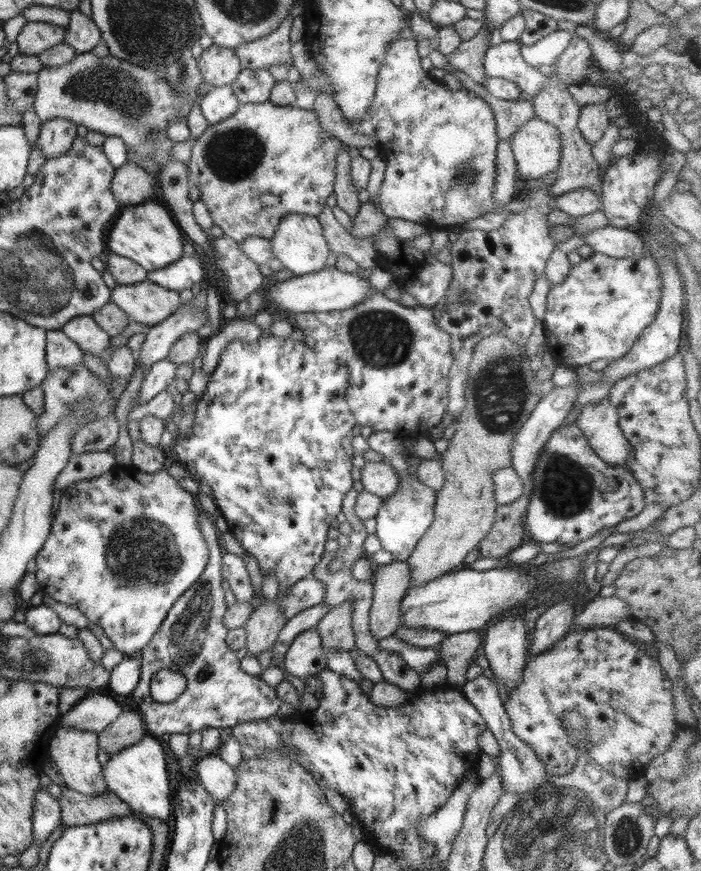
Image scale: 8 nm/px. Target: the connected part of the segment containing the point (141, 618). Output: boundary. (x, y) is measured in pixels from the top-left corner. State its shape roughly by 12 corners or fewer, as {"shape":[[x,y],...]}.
{"shape":[[62,490],[38,589],[140,656],[209,551],[195,495]]}

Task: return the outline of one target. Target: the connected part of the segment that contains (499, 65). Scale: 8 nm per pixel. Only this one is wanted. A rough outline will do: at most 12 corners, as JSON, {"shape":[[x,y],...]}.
{"shape":[[519,41],[486,50],[486,77],[514,82],[525,98],[547,77],[526,62]]}

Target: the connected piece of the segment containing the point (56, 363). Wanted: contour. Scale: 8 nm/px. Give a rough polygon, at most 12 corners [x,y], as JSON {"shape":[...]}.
{"shape":[[47,330],[49,370],[72,370],[84,351],[62,330]]}

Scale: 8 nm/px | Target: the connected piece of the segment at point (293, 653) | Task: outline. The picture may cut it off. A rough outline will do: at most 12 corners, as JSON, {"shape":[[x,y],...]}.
{"shape":[[315,627],[298,634],[284,660],[305,680],[326,669]]}

